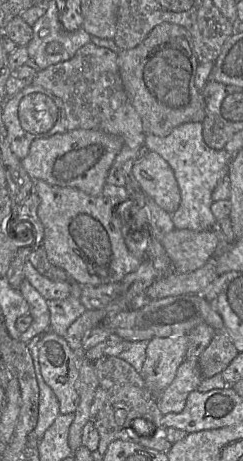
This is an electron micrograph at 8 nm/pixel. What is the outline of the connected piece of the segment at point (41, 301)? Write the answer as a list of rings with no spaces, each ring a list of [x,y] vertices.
[[[25,278],[19,288],[29,306],[29,315],[32,317],[30,327],[21,334],[20,341],[28,343],[37,335],[43,335],[50,330],[50,312],[47,300]]]

